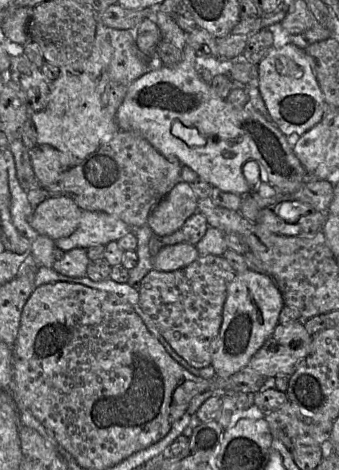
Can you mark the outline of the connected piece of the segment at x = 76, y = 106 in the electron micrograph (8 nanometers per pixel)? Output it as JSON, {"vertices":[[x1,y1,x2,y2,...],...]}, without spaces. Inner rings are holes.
{"vertices":[[97,20,96,34,90,55,79,68,63,68,61,75,51,82,47,106,30,113,37,132,37,144,47,144,67,156,67,167,73,167,95,152,120,129,116,114,131,84,149,72,148,58,142,58,135,45,136,29,119,30,105,26]]}

